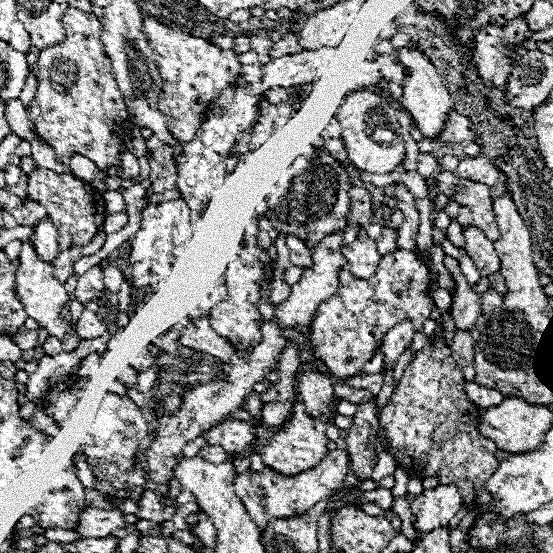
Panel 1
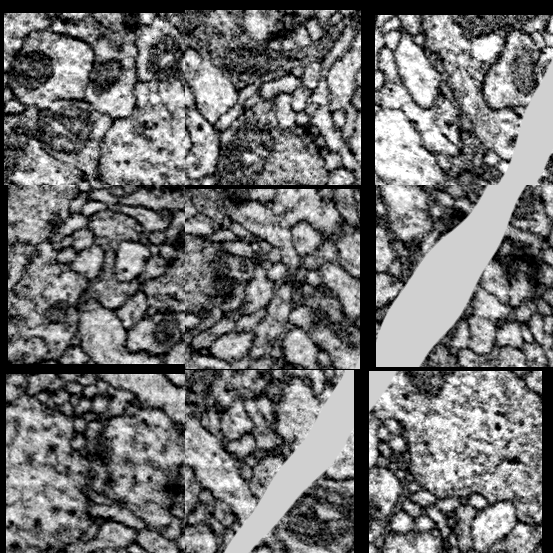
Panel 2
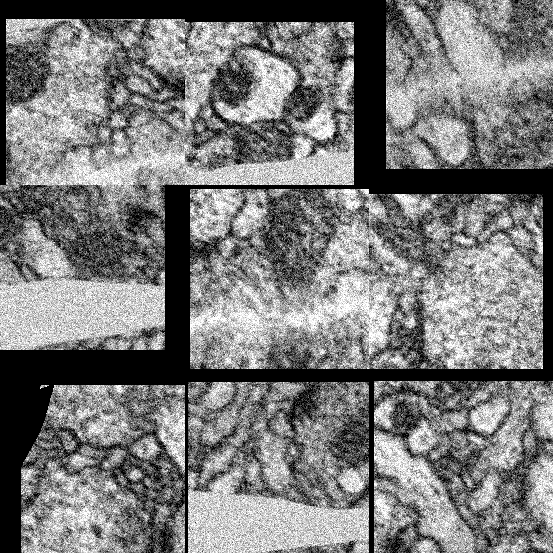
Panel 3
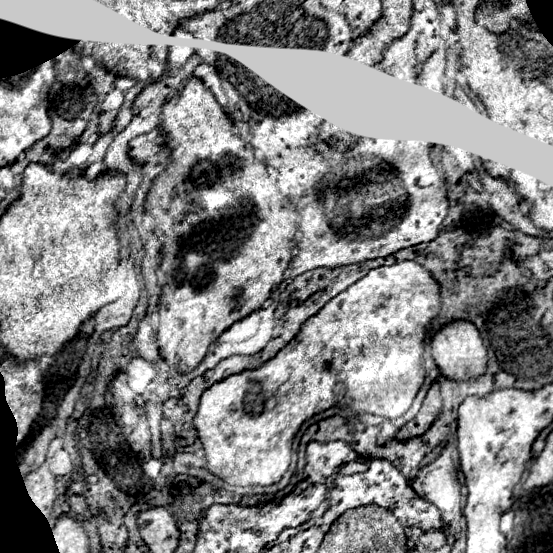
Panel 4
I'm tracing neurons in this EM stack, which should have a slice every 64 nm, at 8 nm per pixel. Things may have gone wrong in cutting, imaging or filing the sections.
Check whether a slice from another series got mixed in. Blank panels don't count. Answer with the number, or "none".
4

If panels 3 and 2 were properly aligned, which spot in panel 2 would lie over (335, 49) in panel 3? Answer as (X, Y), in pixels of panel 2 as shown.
(128, 21)

